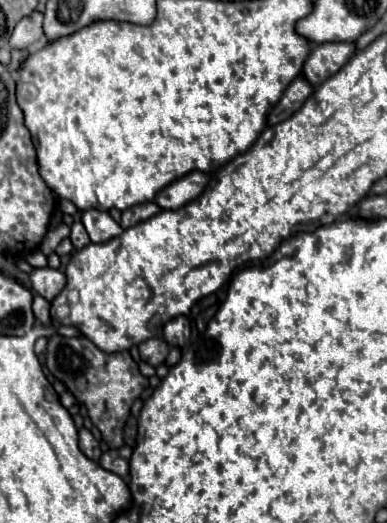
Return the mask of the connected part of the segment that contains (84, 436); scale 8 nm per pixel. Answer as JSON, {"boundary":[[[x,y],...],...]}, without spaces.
{"boundary":[[[81,430],[79,432],[79,448],[83,450],[83,454],[87,454],[87,458],[91,460],[99,460],[101,450],[99,450],[99,442],[93,438],[93,434],[89,430]]]}

